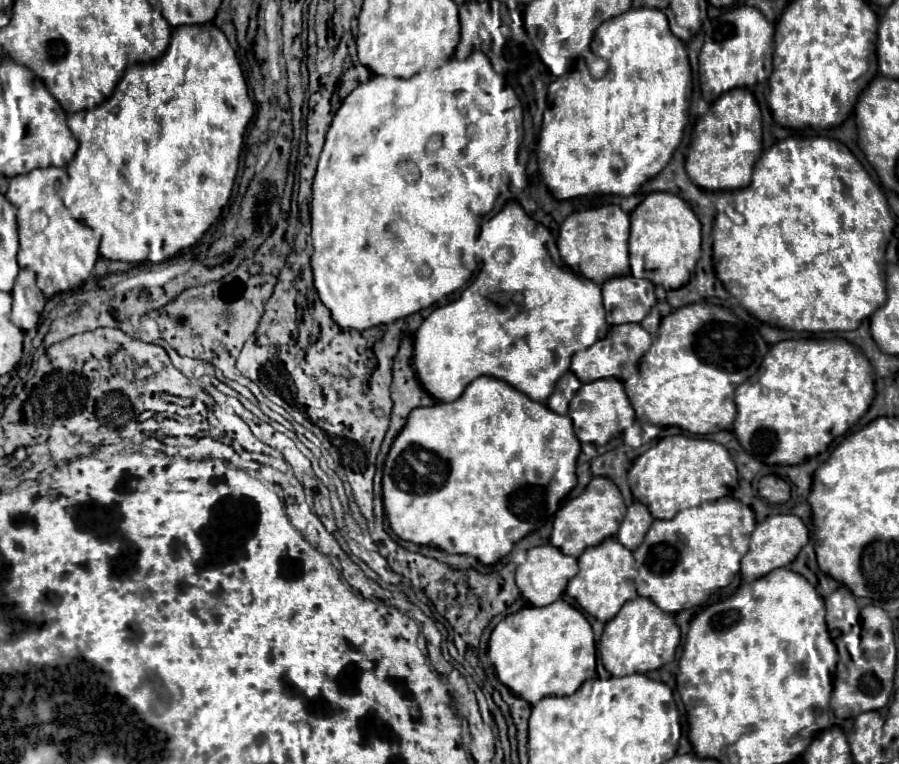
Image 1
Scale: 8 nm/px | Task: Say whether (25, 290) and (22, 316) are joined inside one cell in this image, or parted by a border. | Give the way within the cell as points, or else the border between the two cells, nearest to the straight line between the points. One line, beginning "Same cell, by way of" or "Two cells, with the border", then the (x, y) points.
Same cell, by way of (32, 303)

